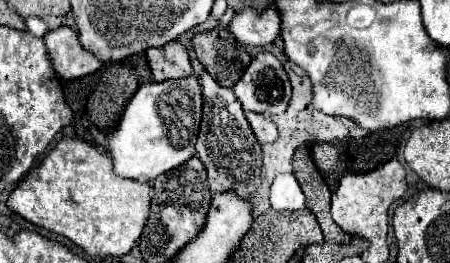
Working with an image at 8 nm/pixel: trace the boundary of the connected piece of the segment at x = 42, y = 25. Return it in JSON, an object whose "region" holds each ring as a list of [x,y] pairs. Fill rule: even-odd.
{"region":[[[28,18],[26,20],[26,26],[28,26],[28,30],[34,34],[34,36],[44,36],[50,28],[46,26],[46,22],[44,20],[40,20],[40,18]]]}

